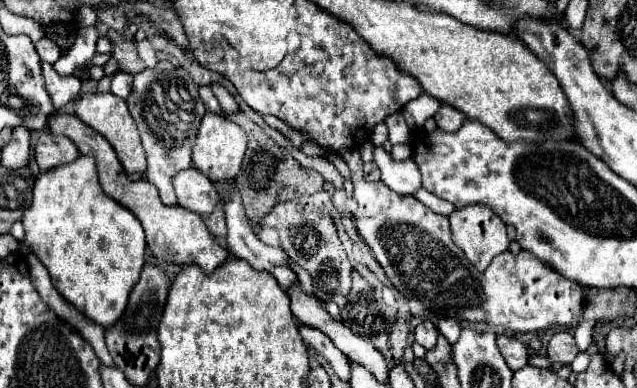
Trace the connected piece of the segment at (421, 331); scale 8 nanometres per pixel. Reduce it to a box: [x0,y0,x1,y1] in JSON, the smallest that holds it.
[415,319,439,349]

